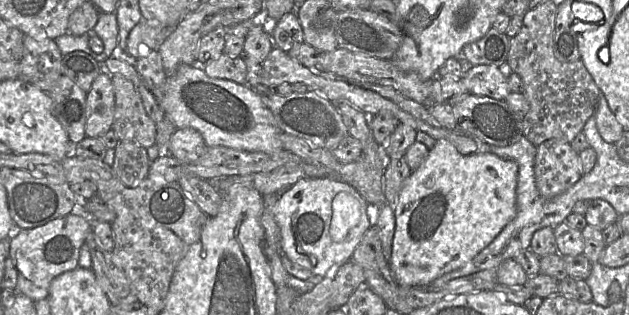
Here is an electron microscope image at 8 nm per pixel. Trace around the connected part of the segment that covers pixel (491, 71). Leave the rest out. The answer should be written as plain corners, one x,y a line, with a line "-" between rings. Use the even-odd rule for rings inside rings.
476,65
463,75
470,94
504,100
510,93
508,78
495,65

